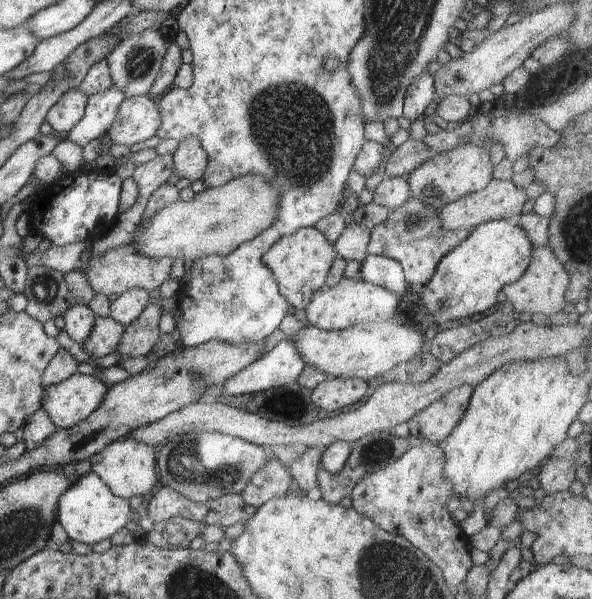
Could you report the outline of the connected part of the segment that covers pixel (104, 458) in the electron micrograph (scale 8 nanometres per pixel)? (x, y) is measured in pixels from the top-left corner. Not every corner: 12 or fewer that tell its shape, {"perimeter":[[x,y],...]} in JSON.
{"perimeter":[[131,437],[91,457],[115,496],[144,496],[157,482],[152,446]]}

